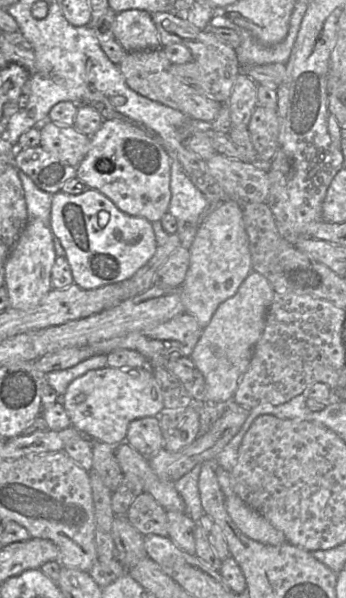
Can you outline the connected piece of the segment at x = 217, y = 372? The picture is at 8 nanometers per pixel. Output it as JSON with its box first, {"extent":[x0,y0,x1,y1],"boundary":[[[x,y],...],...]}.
{"extent":[189,270,275,402],"boundary":[[[253,270],[235,295],[218,306],[209,324],[203,328],[201,337],[189,358],[205,379],[207,402],[233,401],[239,381],[249,367],[254,347],[265,328],[266,315],[275,293],[268,279]]]}

